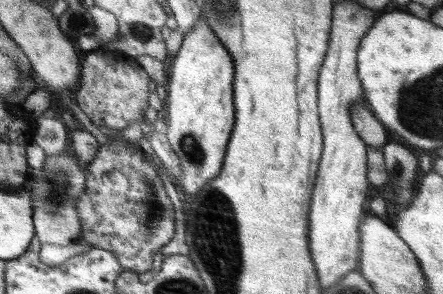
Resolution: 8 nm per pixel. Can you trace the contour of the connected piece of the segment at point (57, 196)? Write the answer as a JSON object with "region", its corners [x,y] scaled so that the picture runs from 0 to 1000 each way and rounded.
{"region":[[[158,500],[131,527],[106,531],[90,582],[70,578],[59,639],[70,643],[77,765],[84,769],[86,820],[93,830],[167,833],[181,823],[187,772],[167,694],[176,687],[185,656],[192,656],[192,636],[196,636],[196,605],[176,568],[176,548]]]}

